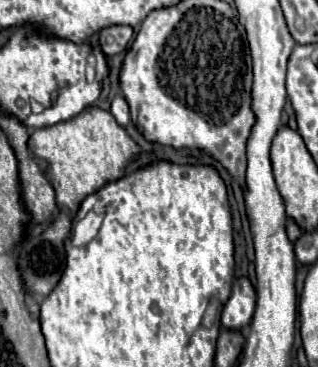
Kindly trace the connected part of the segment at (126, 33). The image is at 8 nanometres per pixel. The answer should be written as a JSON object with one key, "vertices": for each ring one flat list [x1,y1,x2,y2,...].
{"vertices":[[124,24,108,26,108,28,100,30,100,46,106,56,122,54,122,52,126,52,132,36,134,36,134,30,130,26,124,26]]}

